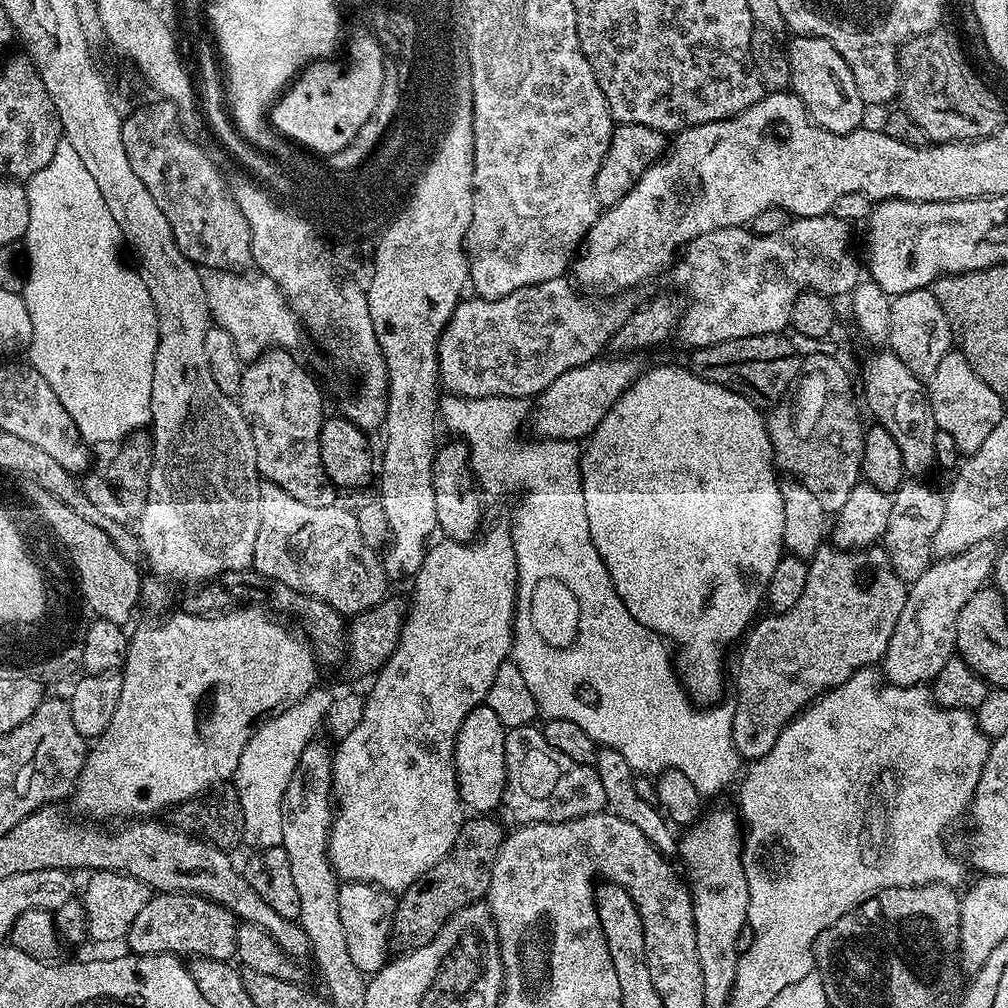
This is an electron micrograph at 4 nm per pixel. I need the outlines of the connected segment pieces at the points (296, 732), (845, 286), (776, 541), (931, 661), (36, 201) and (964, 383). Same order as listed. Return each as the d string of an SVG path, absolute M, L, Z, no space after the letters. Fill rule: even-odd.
M317 686L305 700L299 700L294 706L269 716L246 742L246 750L242 750L242 758L238 758L234 787L244 815L242 840L252 850L281 847L282 802L286 786L290 786L294 778L302 750L317 739L316 731L321 731L333 699L333 693L328 693L323 686Z
M834 215L827 216L798 216L789 219L788 225L783 230L778 230L778 234L762 234L758 235L753 232L751 227L741 226L739 228L719 228L718 230L710 230L710 234L702 234L698 238L694 238L688 244L685 244L679 253L678 259L671 265L672 280L692 299L692 305L683 309L678 325L678 340L688 347L688 350L695 350L702 346L710 346L718 342L726 342L734 338L746 338L747 336L774 336L783 333L785 329L791 325L792 311L794 304L801 292L820 292L829 298L837 298L836 296L847 297L855 288L860 285L862 279L862 264L856 261L856 252L852 249L852 232L853 225Z
M664 364L661 368L645 371L625 390L622 398L614 402L606 418L602 418L580 453L580 477L582 498L586 498L586 518L590 522L590 538L602 562L606 562L606 570L614 582L618 598L622 598L626 610L630 610L630 614L634 614L642 626L654 630L678 649L678 675L693 701L701 706L717 703L724 692L724 647L731 640L739 641L751 629L758 616L756 611L760 604L762 608L765 603L774 566L778 566L780 557L786 552L782 538L780 480L765 413L742 394L730 392L714 382L699 380L687 367L671 368Z
M995 539L983 540L962 550L962 554L936 560L926 574L922 574L922 578L911 581L908 601L906 606L902 606L898 626L894 626L894 638L890 638L890 646L886 646L882 661L882 676L887 683L898 686L927 685L936 677L938 670L953 659L958 614L962 606L970 602L972 595L991 581L998 555L996 544Z
M61 139L58 150L54 150L54 158L50 158L50 162L46 162L46 166L38 170L38 174L34 174L26 181L26 187L30 222L22 243L28 249L28 281L24 283L22 295L32 323L32 342L26 349L26 355L29 356L27 359L32 367L38 370L38 374L42 374L46 382L50 382L54 394L58 394L58 402L66 406L66 414L74 418L74 426L78 426L85 442L92 446L119 445L137 430L143 429L140 427L143 424L145 427L152 418L150 392L154 386L154 354L158 350L158 318L154 310L154 302L150 298L150 290L146 290L146 282L142 282L139 271L135 267L127 268L124 265L124 260L120 257L122 237L118 222L114 222L114 214L110 214L110 206L106 206L106 198L102 198L102 190L98 190L98 182L94 182L90 170L86 170L82 158L78 158L77 151L74 150L74 146L70 146L68 140Z
M950 350L942 358L938 370L927 381L928 401L934 410L934 422L937 429L948 431L954 442L957 443L959 451L971 454L986 442L990 430L998 426L998 422L1006 414L1005 401L1001 400L978 374L966 362L966 358L958 350Z

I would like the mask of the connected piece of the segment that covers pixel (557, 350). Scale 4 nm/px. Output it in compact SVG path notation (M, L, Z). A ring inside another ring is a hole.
M559 276L550 278L550 282L538 282L534 286L514 290L514 294L506 294L497 300L461 299L440 336L439 383L443 387L445 384L453 396L535 398L546 390L546 386L550 386L550 382L555 382L558 374L566 374L566 370L574 370L597 359L603 353L600 351L609 347L613 334L626 322L630 307L626 301L616 300L620 298L600 298L604 300L591 304L575 290L571 279Z

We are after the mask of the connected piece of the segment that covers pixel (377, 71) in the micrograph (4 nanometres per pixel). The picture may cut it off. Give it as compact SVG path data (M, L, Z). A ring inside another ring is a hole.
M357 34L348 48L348 61L339 64L339 59L329 58L309 64L294 83L285 89L279 100L273 104L269 112L269 123L280 136L285 132L300 137L300 145L312 153L341 152L348 145L348 138L363 124L365 116L376 103L377 92L380 91L381 62L380 52L372 40L367 40L364 34Z

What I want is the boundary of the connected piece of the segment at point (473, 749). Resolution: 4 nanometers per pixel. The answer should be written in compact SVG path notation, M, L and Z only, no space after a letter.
M488 703L479 704L462 722L456 735L456 781L460 802L465 809L476 814L492 814L504 803L506 790L505 726L498 722L498 714L490 710Z

